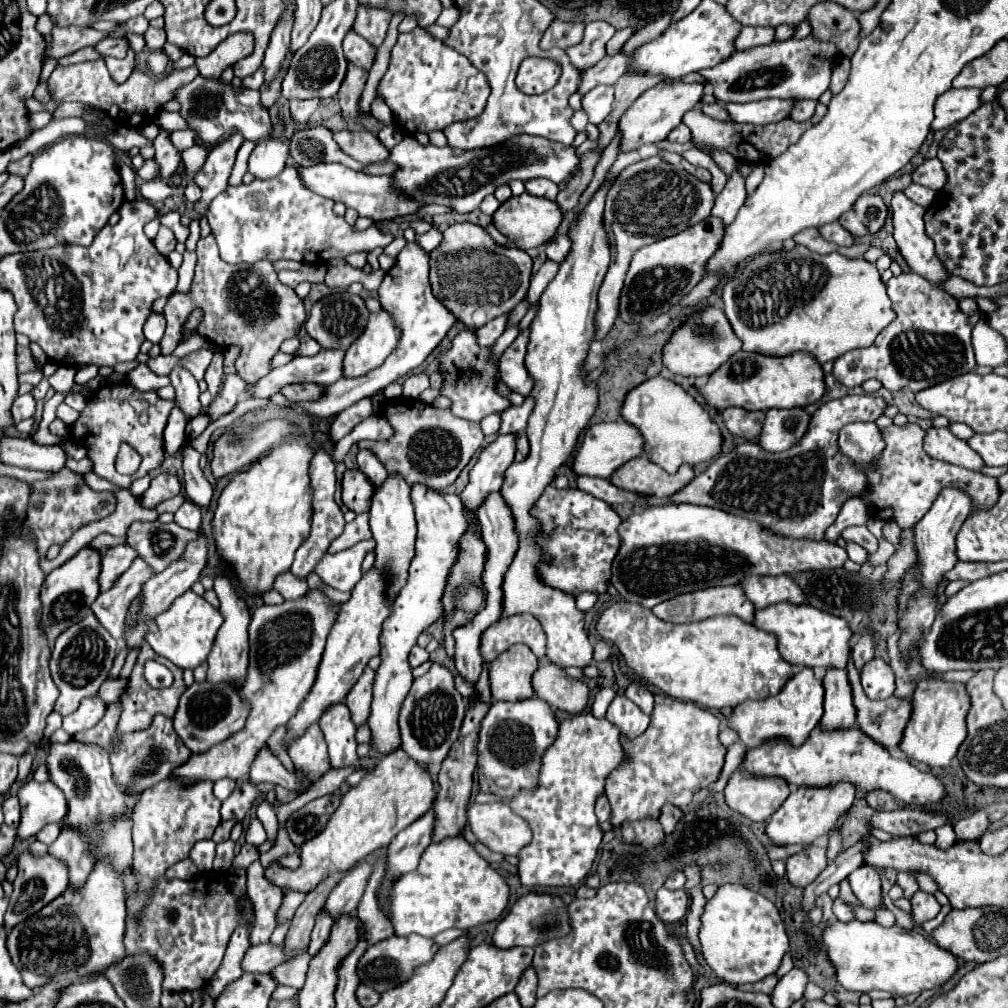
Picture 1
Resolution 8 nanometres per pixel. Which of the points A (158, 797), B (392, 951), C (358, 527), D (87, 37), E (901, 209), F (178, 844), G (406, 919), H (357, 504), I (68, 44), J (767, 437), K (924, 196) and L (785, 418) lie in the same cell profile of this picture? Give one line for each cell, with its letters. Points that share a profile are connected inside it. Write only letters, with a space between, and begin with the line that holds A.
A F
B
C
D I
E
G
H
J L
K

